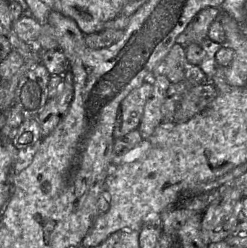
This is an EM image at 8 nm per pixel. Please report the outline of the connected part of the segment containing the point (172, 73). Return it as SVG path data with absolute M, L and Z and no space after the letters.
M175 43L166 57L156 66L155 74L167 76L172 83L187 80L194 86L208 80L199 65L193 65L187 60L186 47L179 43Z

